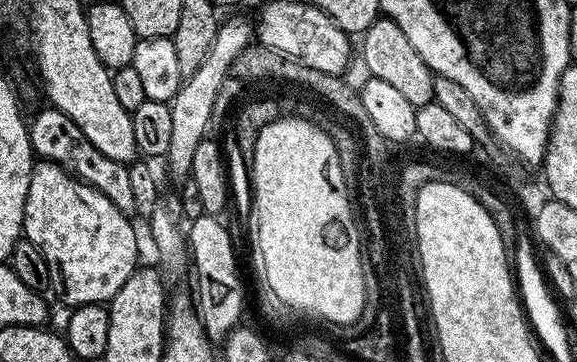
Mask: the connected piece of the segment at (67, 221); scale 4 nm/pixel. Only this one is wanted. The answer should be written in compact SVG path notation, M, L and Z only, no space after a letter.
M37 161L33 164L31 181L25 202L24 238L30 239L47 257L50 280L61 278L61 299L70 308L82 307L88 303L108 304L123 289L127 277L137 270L137 235L133 232L130 216L124 215L103 193L91 185L56 167L53 163Z

